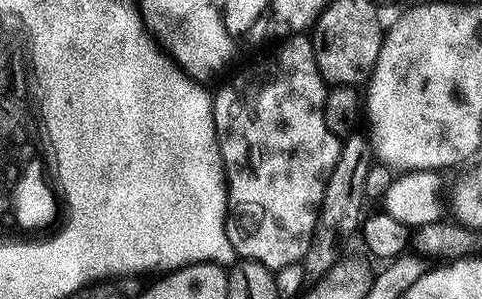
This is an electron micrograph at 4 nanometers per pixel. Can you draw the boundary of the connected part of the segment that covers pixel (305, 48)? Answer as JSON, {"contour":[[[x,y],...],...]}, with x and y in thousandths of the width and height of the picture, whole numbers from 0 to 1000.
{"contour":[[[635,110],[606,114],[548,207],[504,234],[442,328],[446,458],[454,465],[454,518],[463,528],[471,615],[471,786],[490,853],[517,876],[537,876],[564,910],[591,883],[627,876],[649,776],[674,615],[699,548],[707,465],[674,415],[670,351],[683,288],[658,227],[654,164]]]}

